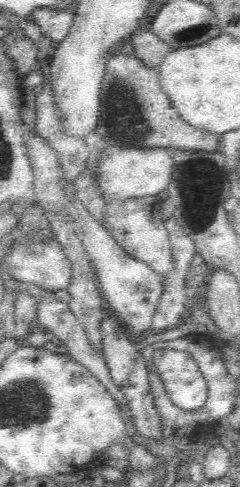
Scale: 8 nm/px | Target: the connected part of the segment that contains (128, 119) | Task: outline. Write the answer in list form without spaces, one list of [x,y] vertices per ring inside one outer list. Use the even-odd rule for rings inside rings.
[[[119,47],[112,50],[101,84],[102,111],[95,132],[107,146],[219,151],[220,135],[190,127],[182,121],[158,83],[158,71],[145,66],[134,53],[124,54]]]

